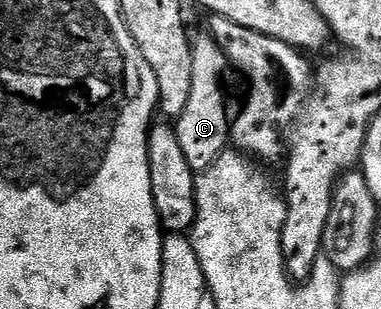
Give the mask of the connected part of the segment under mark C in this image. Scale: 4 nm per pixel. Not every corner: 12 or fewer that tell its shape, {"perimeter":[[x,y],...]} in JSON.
{"perimeter":[[194,37],[192,95],[173,122],[195,174],[231,144],[223,51]]}

